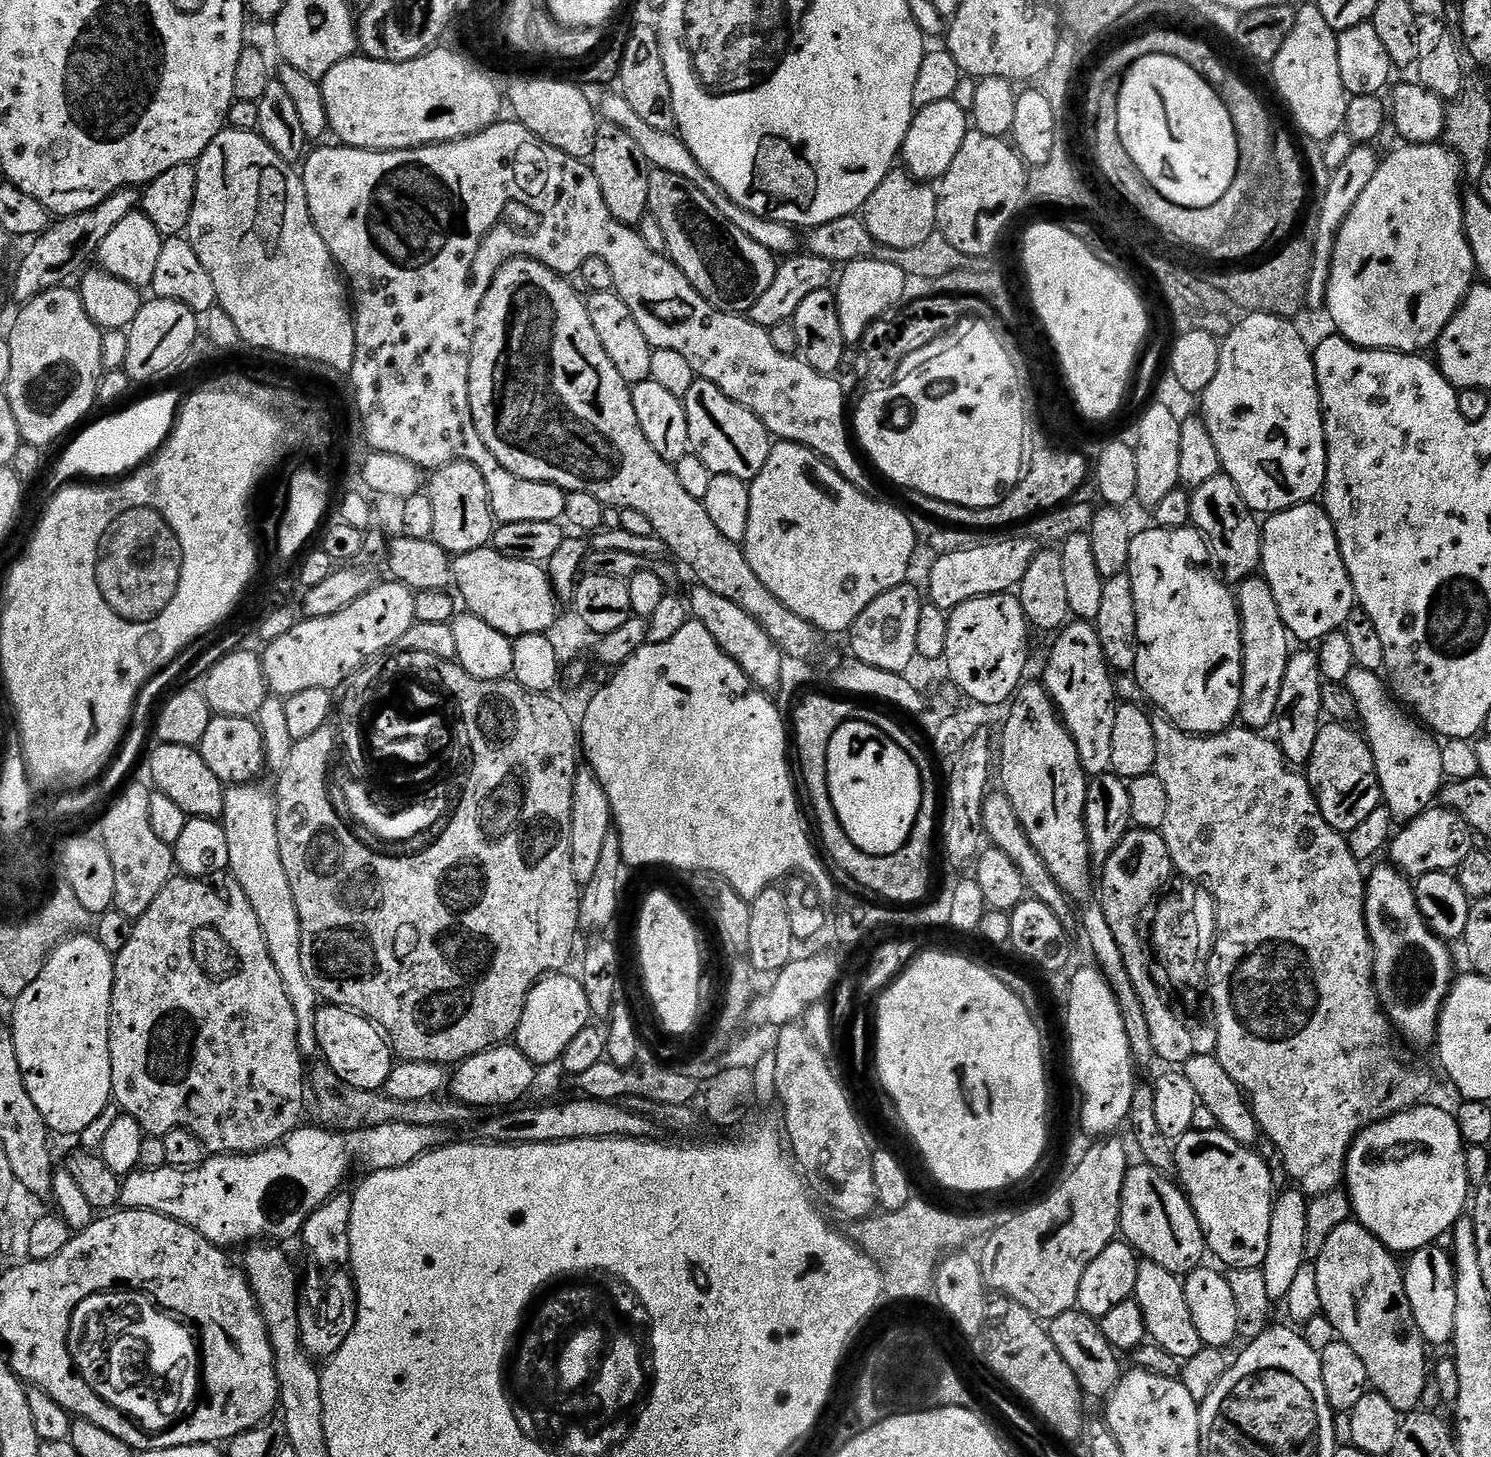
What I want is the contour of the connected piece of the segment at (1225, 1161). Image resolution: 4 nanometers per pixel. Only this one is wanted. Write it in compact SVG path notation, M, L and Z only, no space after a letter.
M1219 1130L1215 1132L1187 1132L1182 1139L1175 1141L1174 1149L1174 1172L1202 1226L1207 1251L1211 1255L1213 1252L1225 1264L1225 1266L1223 1265L1225 1269L1263 1269L1270 1246L1270 1218L1274 1203L1272 1172L1268 1169L1267 1162L1258 1153L1252 1152L1256 1150L1253 1150L1249 1145L1234 1142L1234 1138L1230 1138L1230 1134Z

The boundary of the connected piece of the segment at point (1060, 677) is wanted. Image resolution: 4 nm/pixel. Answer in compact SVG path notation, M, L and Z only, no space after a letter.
M1073 619L1060 629L1052 644L1052 653L1048 656L1048 665L1044 668L1042 683L1050 698L1060 711L1060 719L1068 727L1074 738L1074 746L1078 746L1078 758L1089 778L1101 776L1112 771L1110 762L1110 746L1114 743L1114 718L1118 707L1116 682L1113 669L1108 667L1108 659L1102 650L1102 642L1096 633L1095 623Z

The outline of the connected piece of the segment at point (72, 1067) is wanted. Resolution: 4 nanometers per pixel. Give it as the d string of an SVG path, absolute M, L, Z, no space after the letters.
M95 935L69 936L61 941L57 948L49 954L48 961L45 962L45 968L38 974L38 978L26 987L24 994L14 1000L15 1008L10 1023L10 1031L13 1036L14 1046L17 1047L18 1063L22 1074L25 1076L26 1090L29 1091L31 1101L34 1102L35 1106L38 1106L39 1113L45 1119L49 1133L61 1132L64 1136L79 1137L80 1132L86 1130L86 1126L90 1126L90 1122L94 1122L94 1118L98 1118L98 1114L102 1114L102 1110L106 1110L108 1104L113 1103L112 1075L110 1074L110 1018L112 1017L112 991L114 990L115 969L113 953L108 952L106 946L102 946L102 942L96 940Z

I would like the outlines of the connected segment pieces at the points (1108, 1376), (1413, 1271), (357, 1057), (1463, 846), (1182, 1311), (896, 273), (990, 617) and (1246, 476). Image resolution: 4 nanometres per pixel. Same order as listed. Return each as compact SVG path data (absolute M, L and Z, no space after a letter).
M1075 1308L1060 1314L1049 1323L1048 1331L1064 1362L1070 1366L1079 1386L1087 1397L1105 1399L1110 1396L1122 1375L1119 1355L1106 1341L1099 1321Z
M1429 1246L1411 1253L1407 1260L1402 1268L1406 1298L1410 1302L1410 1310L1414 1314L1414 1322L1418 1326L1420 1337L1428 1346L1451 1345L1454 1334L1454 1314L1458 1310L1456 1265L1453 1257L1449 1253L1447 1256L1440 1246Z
M320 1006L316 1010L317 1044L323 1063L350 1086L380 1092L394 1067L392 1045L385 1033L365 1016L348 1008Z
M1433 806L1418 818L1407 821L1390 841L1391 863L1409 878L1419 878L1435 872L1452 872L1474 850L1474 833L1457 812L1443 806Z
M1144 1260L1138 1270L1135 1297L1144 1315L1147 1339L1172 1354L1181 1362L1192 1362L1206 1348L1202 1342L1202 1334L1198 1334L1198 1326L1194 1326L1194 1318L1190 1314L1190 1306L1186 1306L1184 1282L1170 1270L1162 1270L1154 1262Z
M876 259L855 260L843 265L841 272L844 273L841 276L839 273L834 291L838 302L838 322L842 322L842 338L845 345L859 345L860 339L864 337L864 331L876 320L887 317L904 300L905 269L900 269L888 260Z
M999 592L989 596L975 596L972 600L962 602L952 609L948 617L943 659L943 663L948 664L947 675L952 682L966 690L976 706L1007 705L1025 679L1028 632L1030 625L1019 595Z
M1250 312L1243 317L1245 320L1237 319L1232 328L1232 333L1222 340L1220 346L1220 357L1218 358L1218 374L1214 374L1214 382L1206 386L1206 390L1199 397L1199 415L1204 421L1210 438L1214 438L1214 446L1218 449L1218 458L1223 475L1235 482L1238 490L1244 495L1246 506L1251 512L1257 514L1271 514L1290 510L1296 504L1306 504L1315 501L1324 491L1326 482L1326 470L1328 469L1328 455L1326 454L1326 438L1324 437L1324 411L1320 405L1320 387L1316 381L1316 371L1312 361L1313 349L1308 348L1304 336L1295 328L1293 321L1286 316L1275 316L1265 312Z

